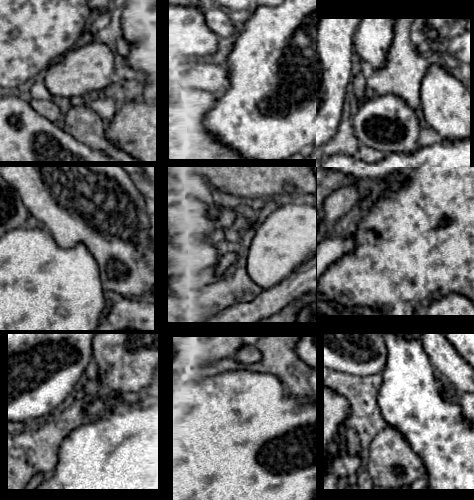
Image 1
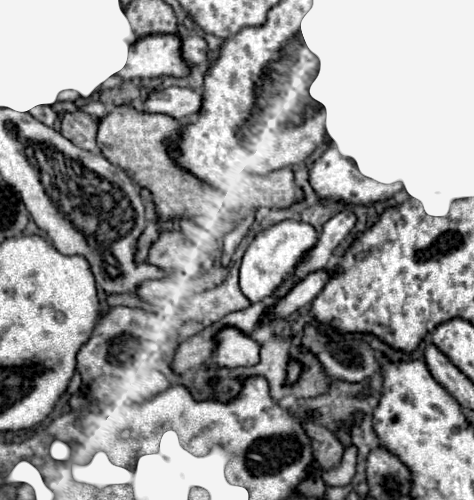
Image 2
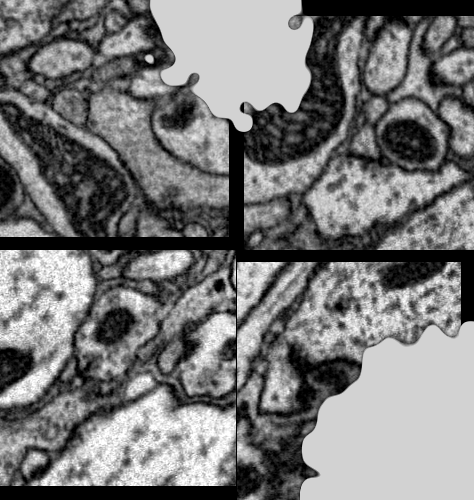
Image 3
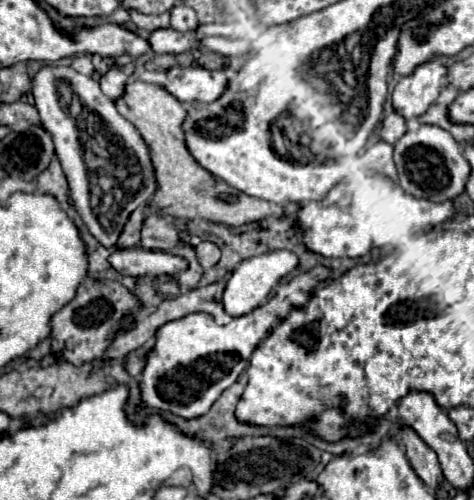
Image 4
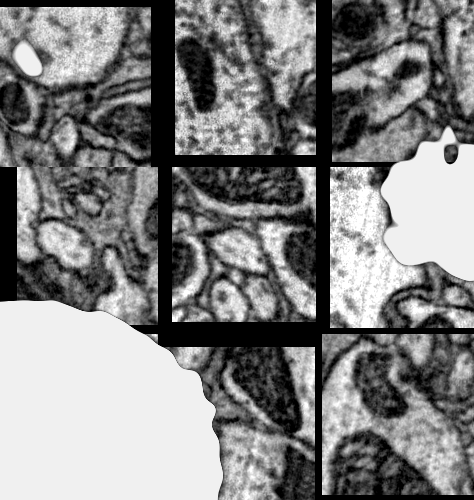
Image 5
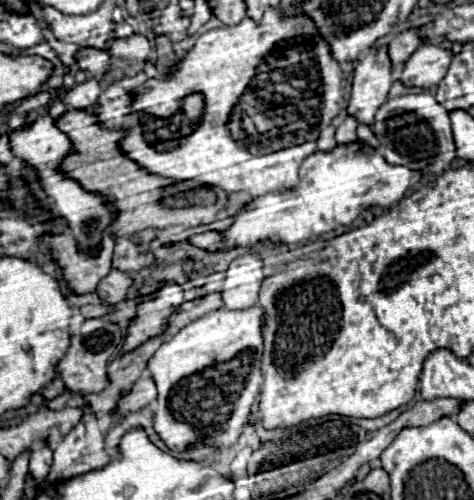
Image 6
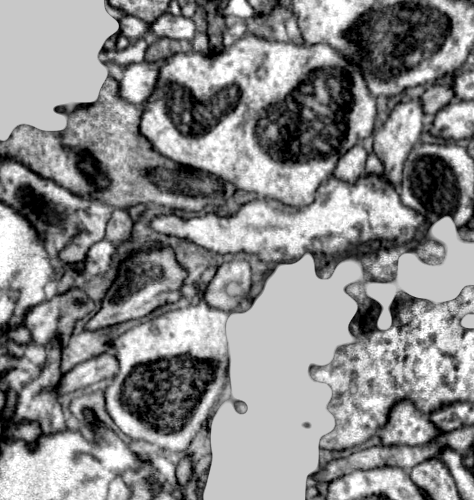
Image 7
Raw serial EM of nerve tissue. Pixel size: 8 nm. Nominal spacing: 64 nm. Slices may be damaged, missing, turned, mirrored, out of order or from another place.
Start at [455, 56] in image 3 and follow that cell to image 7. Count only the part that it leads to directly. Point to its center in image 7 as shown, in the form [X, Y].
[460, 120]

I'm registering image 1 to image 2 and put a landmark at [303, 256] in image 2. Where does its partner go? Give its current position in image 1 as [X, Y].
[308, 243]

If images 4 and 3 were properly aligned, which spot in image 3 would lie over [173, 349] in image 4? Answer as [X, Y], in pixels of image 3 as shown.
[192, 342]

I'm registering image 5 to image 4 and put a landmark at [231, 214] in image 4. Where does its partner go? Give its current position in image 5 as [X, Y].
[137, 231]

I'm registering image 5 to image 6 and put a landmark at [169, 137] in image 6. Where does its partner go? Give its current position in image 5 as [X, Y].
[369, 372]

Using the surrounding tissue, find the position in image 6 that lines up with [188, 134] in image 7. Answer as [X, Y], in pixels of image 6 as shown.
[161, 150]

